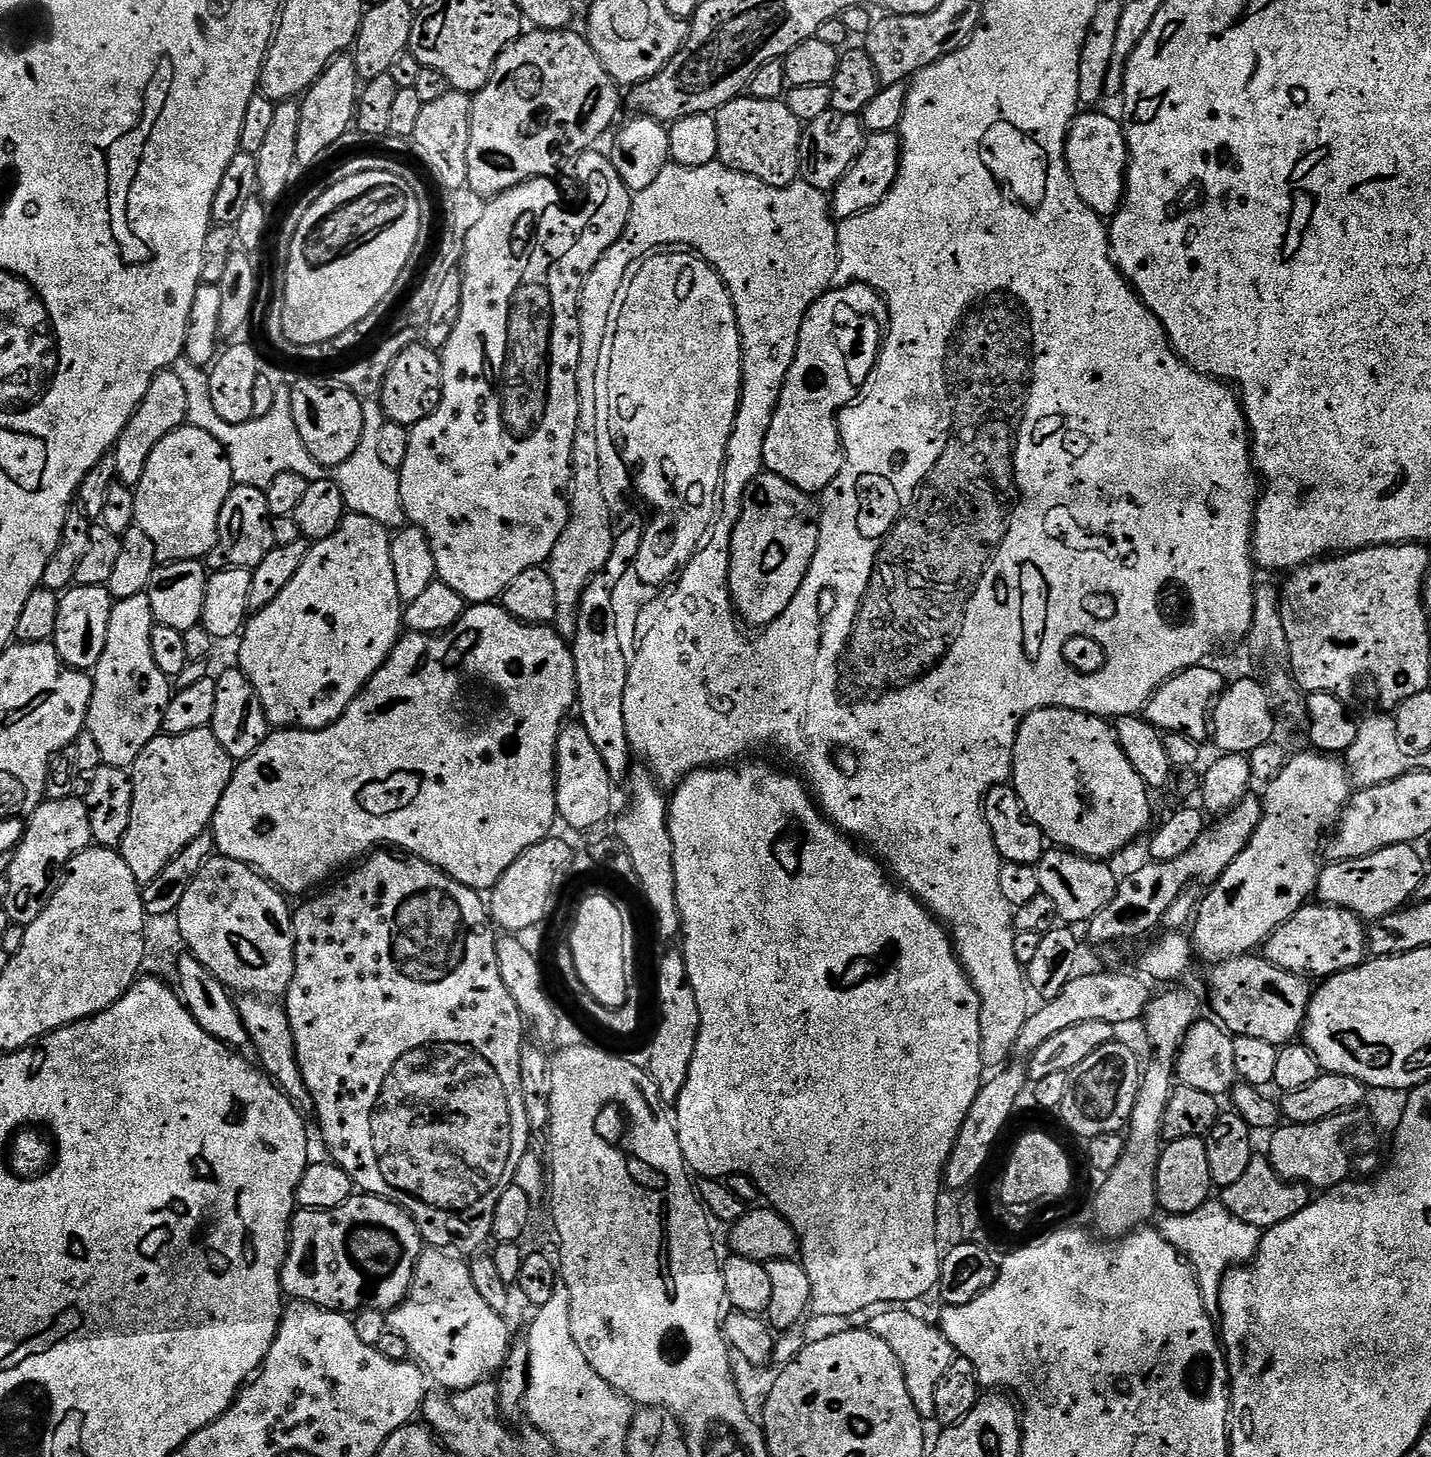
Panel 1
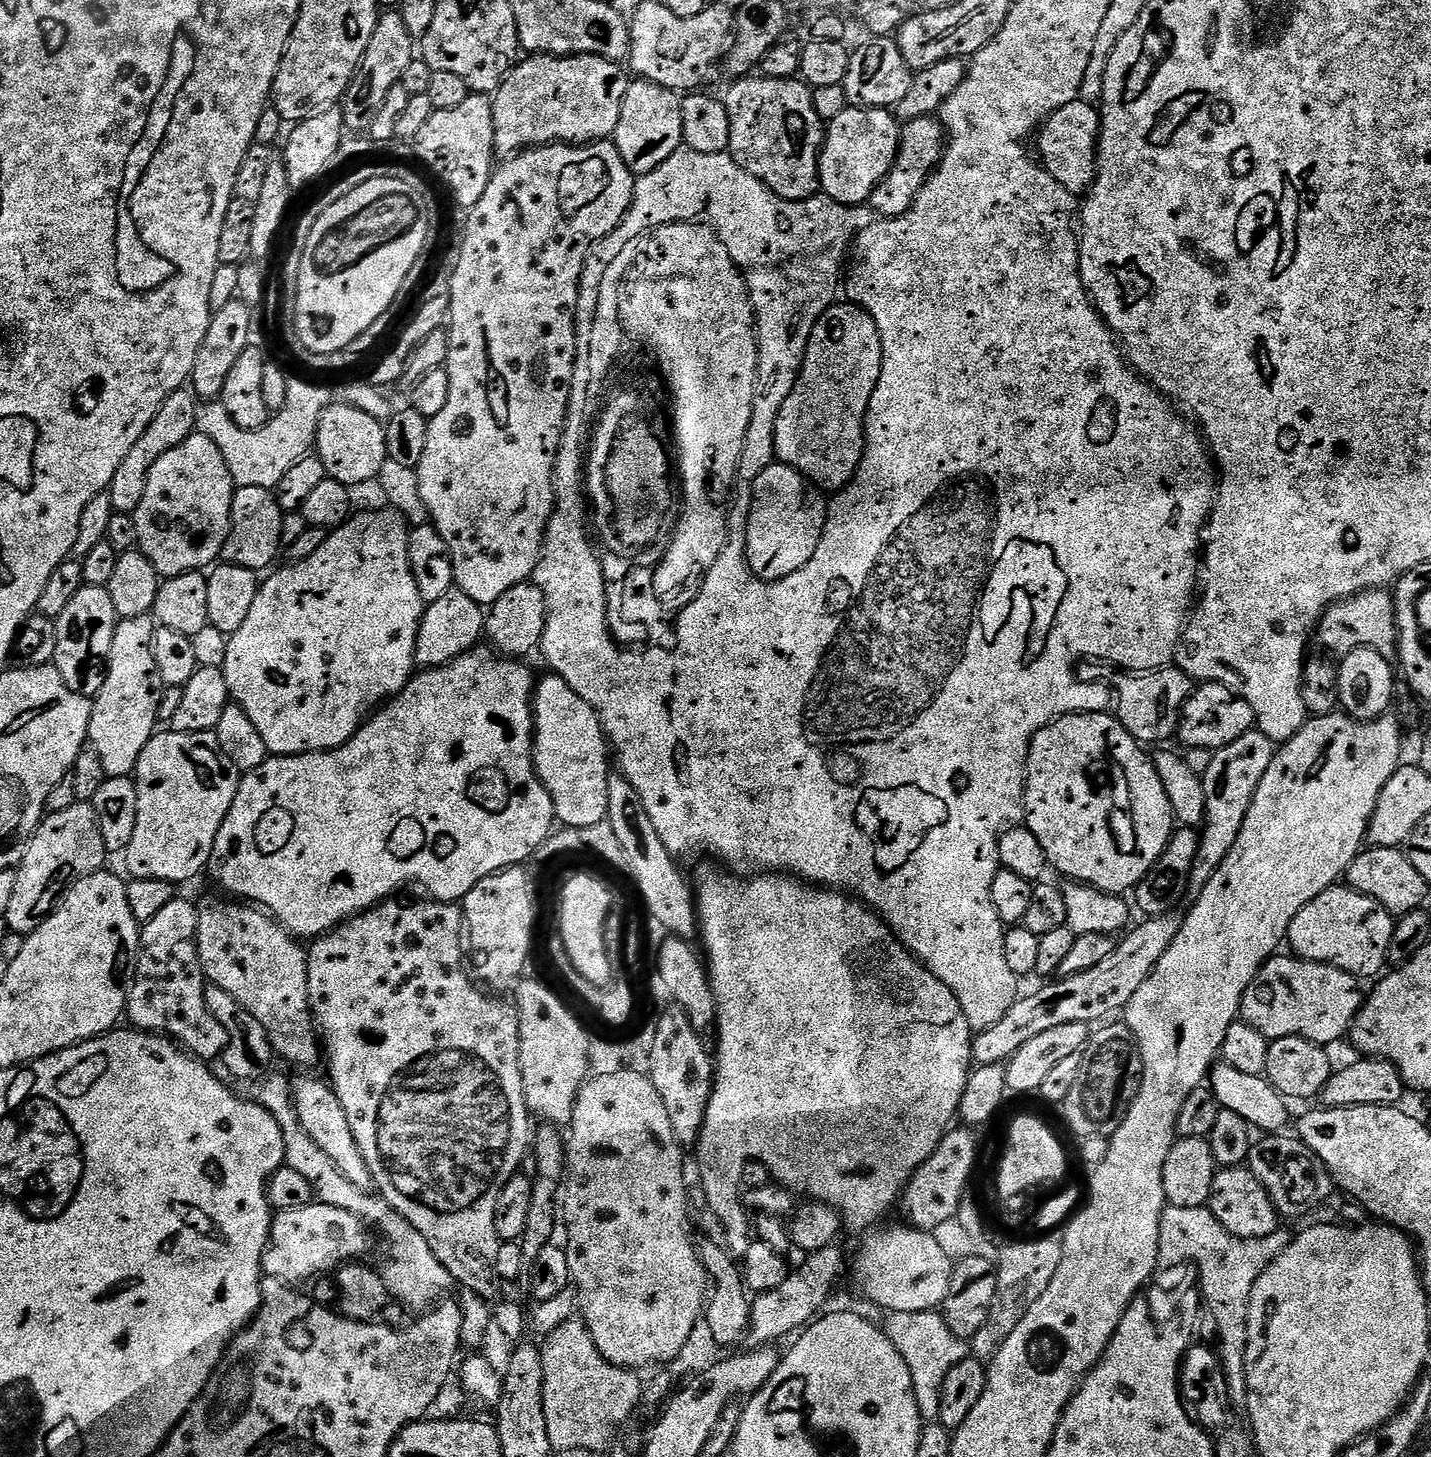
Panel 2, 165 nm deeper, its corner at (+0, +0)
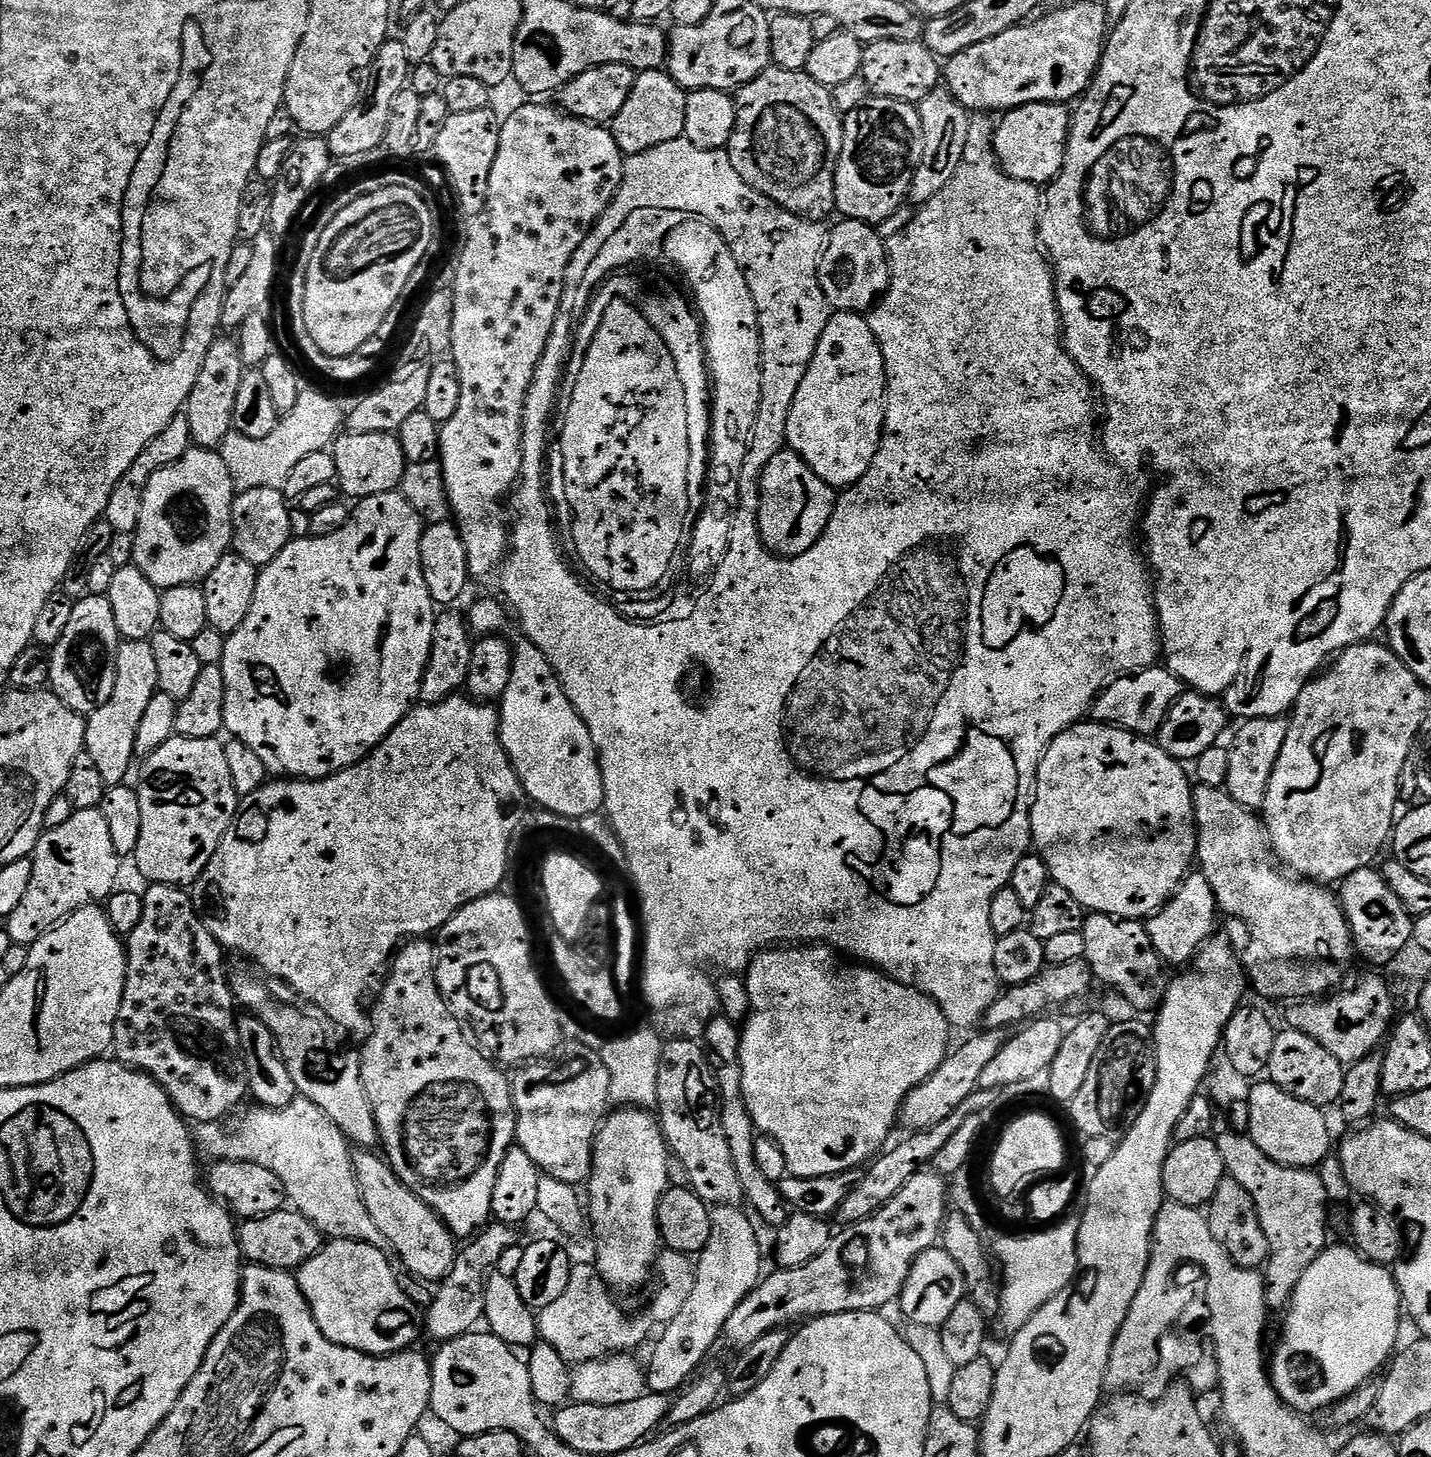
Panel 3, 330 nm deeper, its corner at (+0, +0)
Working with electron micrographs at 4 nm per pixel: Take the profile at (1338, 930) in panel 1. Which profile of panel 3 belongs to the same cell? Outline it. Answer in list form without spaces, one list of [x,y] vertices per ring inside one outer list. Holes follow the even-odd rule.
[[[1372,866],[1354,870],[1354,874],[1339,885],[1338,899],[1352,932],[1355,955],[1359,959],[1361,956],[1366,963],[1387,966],[1407,943],[1413,941],[1414,918],[1404,909],[1402,902],[1398,902],[1398,894],[1390,890],[1383,871]]]

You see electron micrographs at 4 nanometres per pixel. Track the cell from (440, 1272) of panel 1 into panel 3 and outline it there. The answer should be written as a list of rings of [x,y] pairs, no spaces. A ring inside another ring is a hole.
[[[297,1095],[296,1099],[281,1108],[251,1107],[233,1112],[223,1122],[211,1120],[197,1123],[191,1129],[192,1143],[196,1145],[197,1153],[201,1157],[209,1156],[209,1161],[212,1162],[245,1160],[258,1166],[266,1166],[266,1170],[274,1170],[274,1174],[282,1178],[287,1203],[295,1211],[303,1214],[325,1237],[333,1240],[354,1239],[369,1243],[375,1248],[384,1248],[382,1230],[378,1230],[378,1226],[374,1226],[374,1222],[370,1219],[370,1214],[366,1214],[366,1206],[358,1190],[358,1178],[352,1169],[354,1154],[350,1149],[350,1141],[344,1137],[342,1130],[334,1126],[334,1122],[330,1122],[330,1118],[326,1118],[326,1114],[322,1114],[322,1110],[314,1106],[314,1102],[310,1102],[302,1095]]]

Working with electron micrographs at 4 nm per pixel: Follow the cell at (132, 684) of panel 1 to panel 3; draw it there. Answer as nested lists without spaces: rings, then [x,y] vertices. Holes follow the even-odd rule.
[[[124,640],[116,655],[116,681],[114,694],[110,694],[110,702],[86,720],[86,738],[84,746],[94,758],[94,766],[102,774],[105,785],[125,783],[129,778],[132,760],[136,756],[136,739],[138,726],[142,722],[142,713],[150,698],[158,691],[158,669],[154,663],[154,650],[148,640]]]

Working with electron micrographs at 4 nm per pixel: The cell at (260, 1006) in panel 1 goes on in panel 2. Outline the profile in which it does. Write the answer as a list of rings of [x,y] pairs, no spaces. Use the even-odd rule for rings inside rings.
[[[300,1074],[293,1079],[292,1101],[298,1114],[298,1122],[314,1143],[322,1149],[322,1154],[342,1170],[342,1178],[348,1179],[358,1190],[371,1193],[374,1185],[370,1168],[366,1166],[366,1158],[362,1158],[362,1150],[358,1150],[358,1142],[354,1142],[354,1133],[350,1130],[350,1122],[346,1119],[346,1110],[342,1110],[342,1102],[338,1102],[338,1094],[323,1079],[315,1080],[312,1074]]]

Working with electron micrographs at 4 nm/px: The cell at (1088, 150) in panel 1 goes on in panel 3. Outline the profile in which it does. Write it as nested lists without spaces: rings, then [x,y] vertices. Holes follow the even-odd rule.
[[[1034,102],[1003,113],[992,134],[1000,169],[1010,178],[1018,178],[1018,182],[1037,186],[1047,186],[1058,179],[1068,149],[1068,131],[1072,128],[1073,113],[1068,108],[1067,103]]]

